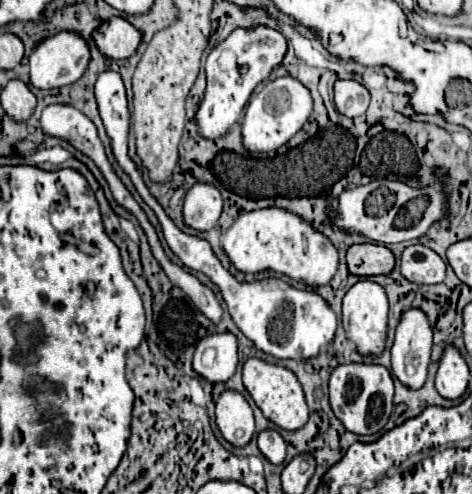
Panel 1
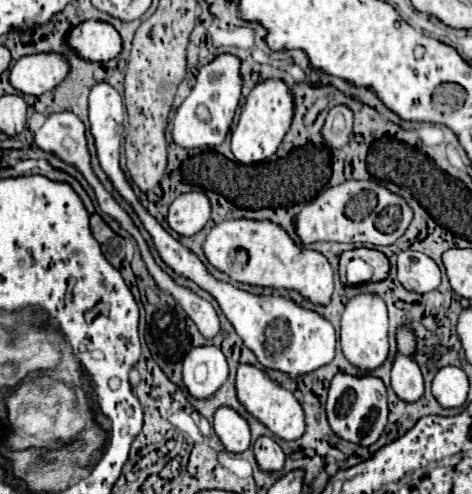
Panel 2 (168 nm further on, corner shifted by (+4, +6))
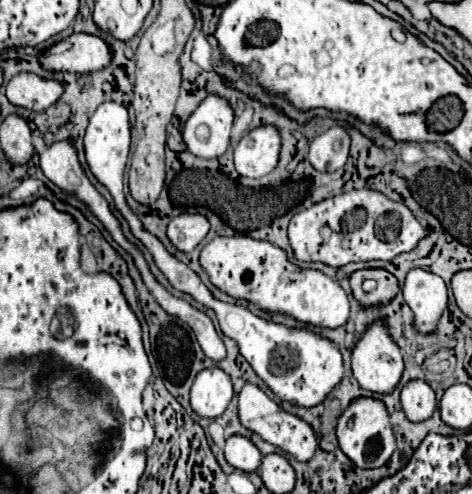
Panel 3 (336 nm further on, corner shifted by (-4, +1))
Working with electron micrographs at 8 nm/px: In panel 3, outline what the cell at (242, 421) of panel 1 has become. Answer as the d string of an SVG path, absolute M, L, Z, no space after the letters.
M232 435L226 439L224 445L224 455L226 461L240 469L240 471L258 471L260 463L262 463L262 453L258 451L258 447L244 435Z

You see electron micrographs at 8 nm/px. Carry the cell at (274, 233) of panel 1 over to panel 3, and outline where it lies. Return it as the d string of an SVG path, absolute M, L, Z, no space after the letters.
M250 235L214 237L202 249L200 265L220 291L246 299L270 313L280 311L318 327L340 327L348 321L350 305L340 283L318 269L300 269L288 259L284 249L270 241L258 241Z

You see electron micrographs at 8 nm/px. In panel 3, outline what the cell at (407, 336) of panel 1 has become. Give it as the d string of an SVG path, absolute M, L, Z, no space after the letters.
M412 379L402 387L400 403L410 421L424 421L436 409L436 397L426 381Z

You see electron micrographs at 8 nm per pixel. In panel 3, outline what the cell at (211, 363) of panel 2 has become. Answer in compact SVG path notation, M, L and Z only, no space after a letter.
M208 367L196 375L192 391L190 391L190 405L200 417L214 419L224 413L232 399L232 381L226 371L220 367Z

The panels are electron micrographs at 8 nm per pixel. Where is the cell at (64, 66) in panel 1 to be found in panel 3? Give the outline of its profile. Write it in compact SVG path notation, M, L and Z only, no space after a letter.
M18 73L6 87L6 97L18 107L32 111L44 111L54 105L64 93L60 81L48 81L36 73Z

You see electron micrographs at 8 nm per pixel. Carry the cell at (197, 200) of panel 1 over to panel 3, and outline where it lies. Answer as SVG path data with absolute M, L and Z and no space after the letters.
M178 215L168 223L168 237L176 249L190 253L210 231L210 221L204 215Z

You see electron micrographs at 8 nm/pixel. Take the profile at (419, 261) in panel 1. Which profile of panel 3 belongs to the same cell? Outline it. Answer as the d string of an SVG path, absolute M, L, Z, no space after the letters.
M412 269L406 275L404 283L404 301L414 311L414 325L420 333L430 335L448 305L448 289L440 275L428 269Z

